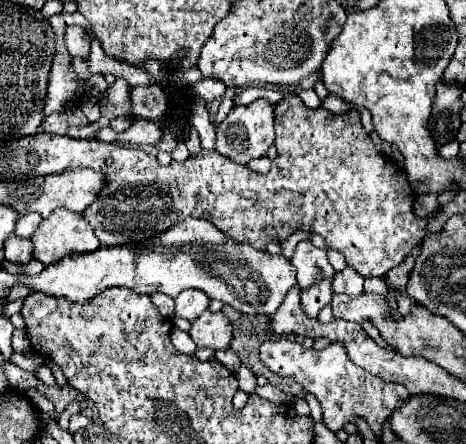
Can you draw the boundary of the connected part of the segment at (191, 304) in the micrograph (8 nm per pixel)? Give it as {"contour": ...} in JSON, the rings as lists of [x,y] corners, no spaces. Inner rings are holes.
{"contour":[[[182,291],[176,297],[176,315],[186,321],[194,321],[208,309],[208,303],[210,299],[204,291]]]}

